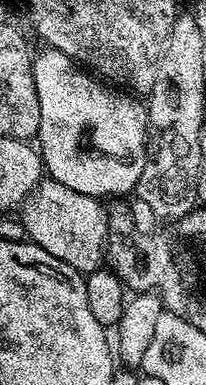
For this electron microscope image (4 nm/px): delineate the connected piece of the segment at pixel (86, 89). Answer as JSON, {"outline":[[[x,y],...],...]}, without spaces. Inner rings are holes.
{"outline":[[[45,47],[43,51],[35,53],[32,73],[40,103],[38,148],[47,175],[78,194],[123,197],[123,192],[141,183],[146,172],[144,152],[149,127],[145,109],[107,92],[95,75],[81,70],[56,48]]]}

